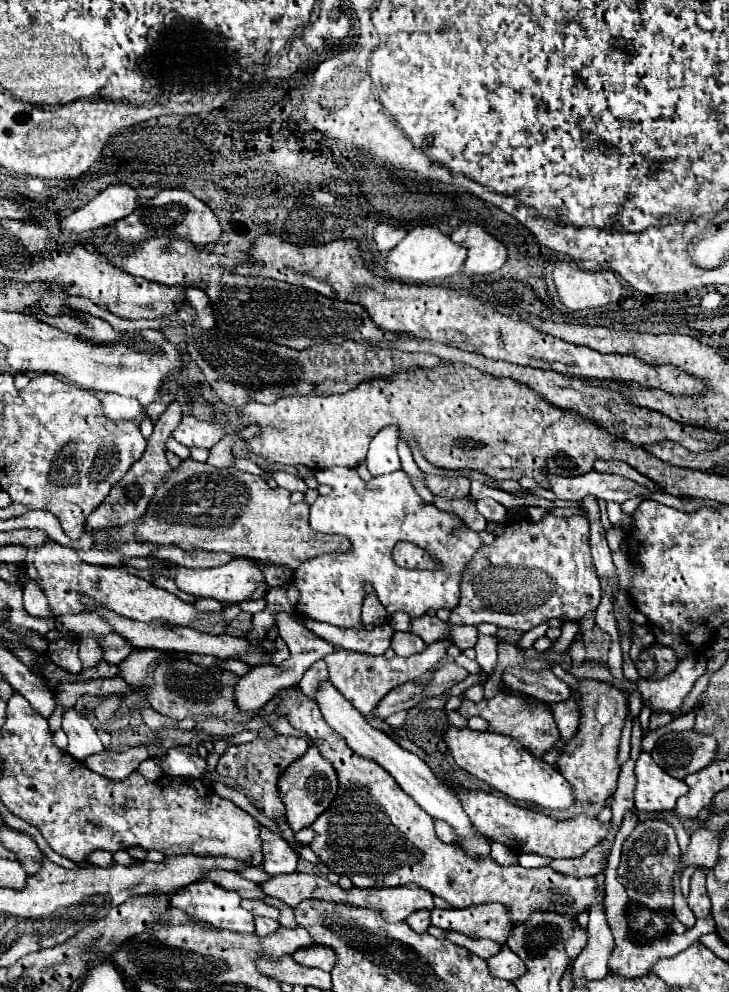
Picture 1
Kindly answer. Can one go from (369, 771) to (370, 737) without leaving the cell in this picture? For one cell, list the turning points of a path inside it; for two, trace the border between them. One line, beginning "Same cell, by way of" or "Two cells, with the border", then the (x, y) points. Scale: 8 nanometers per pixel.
Two cells, with the border (343, 738), (356, 754), (377, 762), (383, 769), (387, 770), (387, 773), (391, 774), (395, 781)

